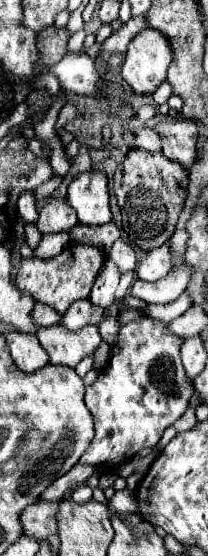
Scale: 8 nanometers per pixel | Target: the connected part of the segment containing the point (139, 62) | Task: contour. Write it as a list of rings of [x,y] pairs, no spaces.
[[[152,27],[142,29],[128,45],[122,79],[134,93],[150,95],[166,81],[166,71],[172,61],[172,49],[162,31]]]

